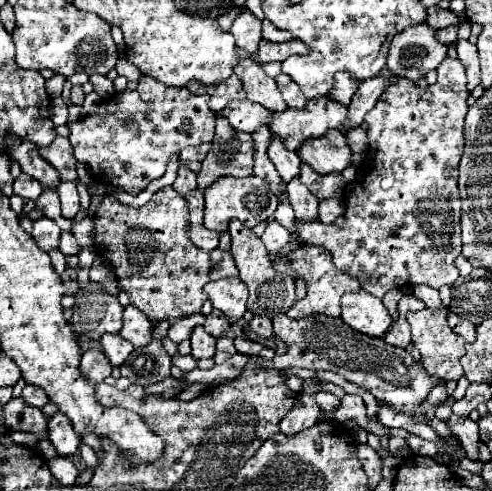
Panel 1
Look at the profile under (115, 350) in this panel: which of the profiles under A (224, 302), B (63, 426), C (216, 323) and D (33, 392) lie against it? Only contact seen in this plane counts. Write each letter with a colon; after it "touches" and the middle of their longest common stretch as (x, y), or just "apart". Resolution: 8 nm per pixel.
A: apart
B: apart
C: apart
D: apart

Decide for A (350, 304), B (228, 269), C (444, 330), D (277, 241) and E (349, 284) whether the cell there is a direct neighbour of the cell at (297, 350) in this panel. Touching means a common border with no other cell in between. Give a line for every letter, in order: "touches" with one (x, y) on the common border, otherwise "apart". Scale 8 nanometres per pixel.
A: touches (357, 330)
B: apart
C: touches (429, 372)
D: apart
E: touches (310, 315)

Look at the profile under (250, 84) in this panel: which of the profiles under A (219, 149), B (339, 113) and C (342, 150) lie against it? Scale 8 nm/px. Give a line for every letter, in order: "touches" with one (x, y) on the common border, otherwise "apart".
A: apart
B: touches (280, 111)
C: apart

